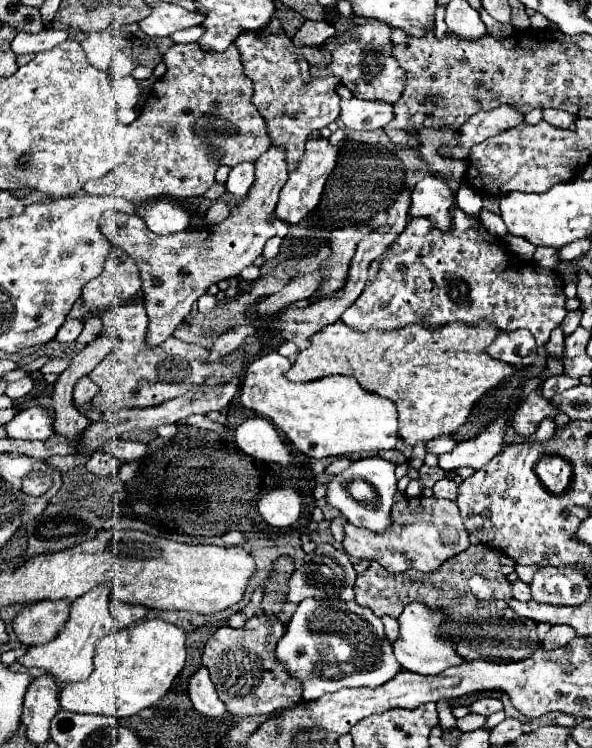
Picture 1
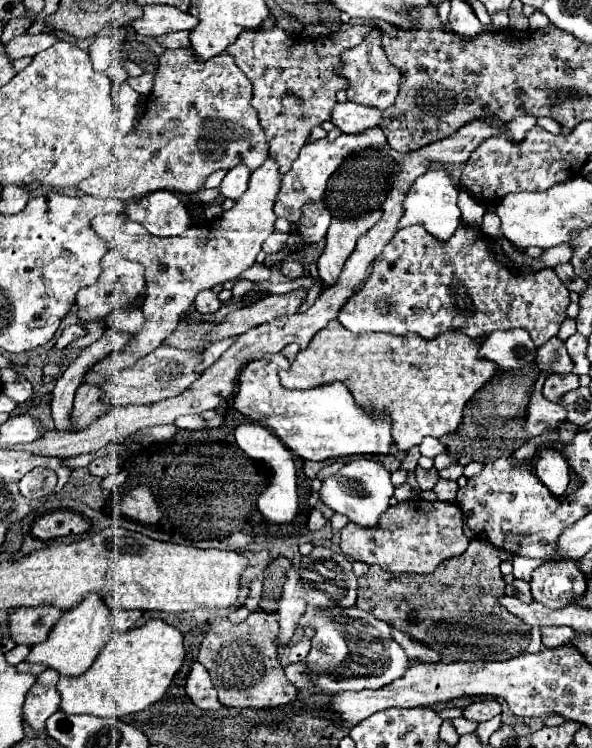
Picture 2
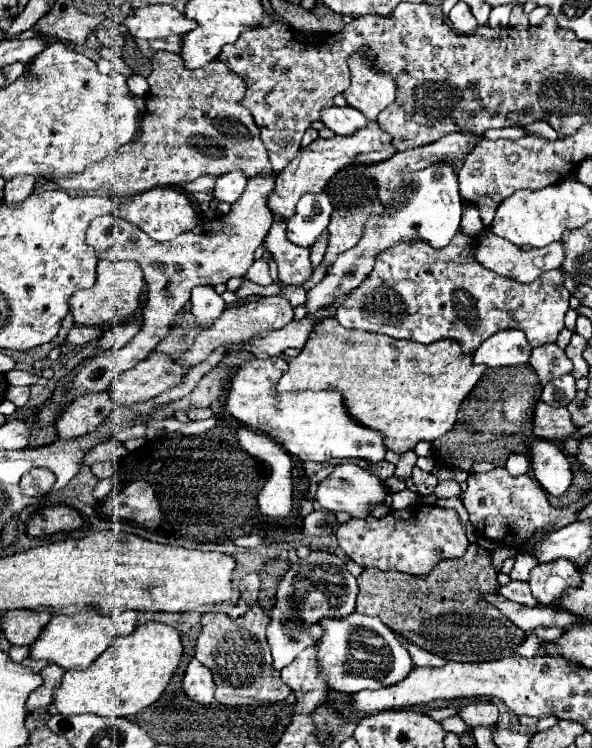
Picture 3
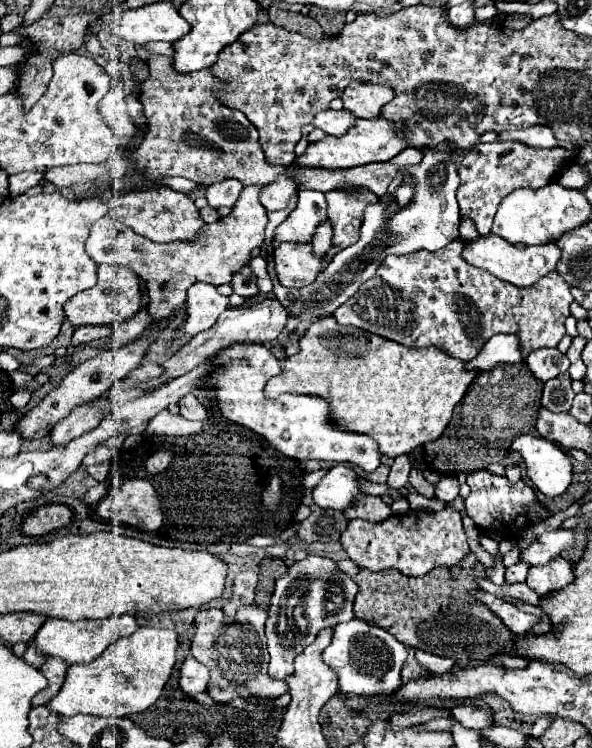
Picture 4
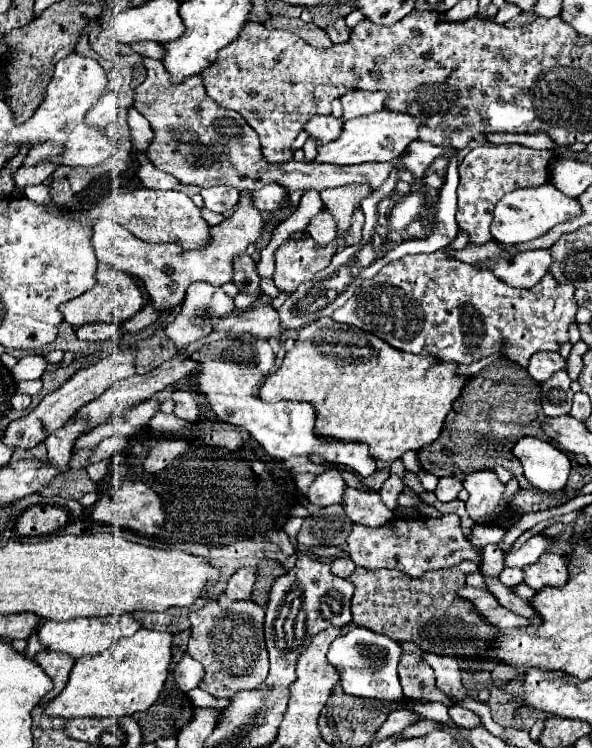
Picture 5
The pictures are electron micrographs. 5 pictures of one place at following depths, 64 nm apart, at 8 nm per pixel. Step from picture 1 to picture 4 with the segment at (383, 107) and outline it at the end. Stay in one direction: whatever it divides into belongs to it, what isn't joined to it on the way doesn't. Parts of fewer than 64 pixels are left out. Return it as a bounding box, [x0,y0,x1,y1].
[312,110,356,136]

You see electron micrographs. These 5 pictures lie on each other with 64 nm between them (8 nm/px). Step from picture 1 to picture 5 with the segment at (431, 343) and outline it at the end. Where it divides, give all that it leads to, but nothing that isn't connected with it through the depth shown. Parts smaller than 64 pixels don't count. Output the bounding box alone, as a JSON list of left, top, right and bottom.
[260,318,464,462]

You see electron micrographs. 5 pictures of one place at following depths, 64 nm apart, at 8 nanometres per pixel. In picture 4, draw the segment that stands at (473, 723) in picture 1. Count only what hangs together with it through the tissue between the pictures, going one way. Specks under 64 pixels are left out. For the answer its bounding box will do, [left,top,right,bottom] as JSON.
[420,718,454,730]

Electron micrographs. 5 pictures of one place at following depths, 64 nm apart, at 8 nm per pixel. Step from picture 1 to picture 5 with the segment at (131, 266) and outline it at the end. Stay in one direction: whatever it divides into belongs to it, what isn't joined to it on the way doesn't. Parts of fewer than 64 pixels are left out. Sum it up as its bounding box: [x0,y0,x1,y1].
[60,268,142,328]

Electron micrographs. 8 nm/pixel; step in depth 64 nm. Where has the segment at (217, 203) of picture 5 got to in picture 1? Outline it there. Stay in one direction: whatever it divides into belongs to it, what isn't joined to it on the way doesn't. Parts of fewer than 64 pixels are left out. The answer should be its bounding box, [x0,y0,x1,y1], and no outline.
[226,162,254,196]

